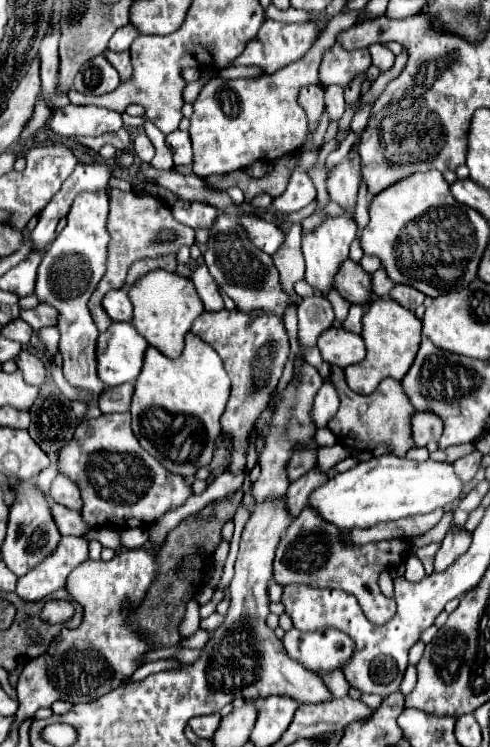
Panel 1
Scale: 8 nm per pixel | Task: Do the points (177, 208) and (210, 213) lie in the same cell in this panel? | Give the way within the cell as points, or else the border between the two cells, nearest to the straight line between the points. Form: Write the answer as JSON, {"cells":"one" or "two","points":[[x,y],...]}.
{"cells":"one","points":[[193,220],[207,216]]}

